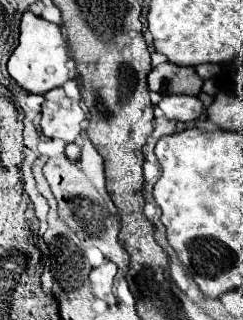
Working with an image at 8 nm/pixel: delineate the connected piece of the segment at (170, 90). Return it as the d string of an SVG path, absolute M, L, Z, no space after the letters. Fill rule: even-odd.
M163 63L153 67L149 77L149 91L159 95L199 95L203 79L195 73L193 67L179 67L173 63Z

